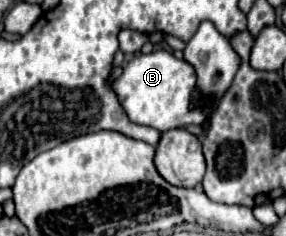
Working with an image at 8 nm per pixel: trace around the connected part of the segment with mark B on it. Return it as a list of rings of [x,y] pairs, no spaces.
[[[158,49],[128,61],[122,75],[114,81],[114,91],[118,93],[124,111],[134,123],[150,125],[158,131],[168,131],[186,125],[202,125],[210,117],[212,99],[206,99],[206,103],[198,107],[190,105],[194,85],[194,67],[190,67],[190,63],[186,63],[184,59],[174,57],[170,51]]]

